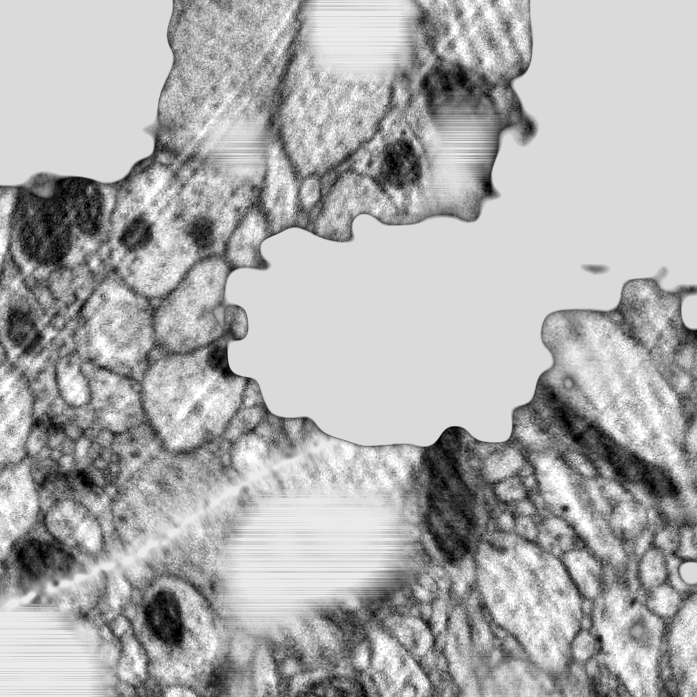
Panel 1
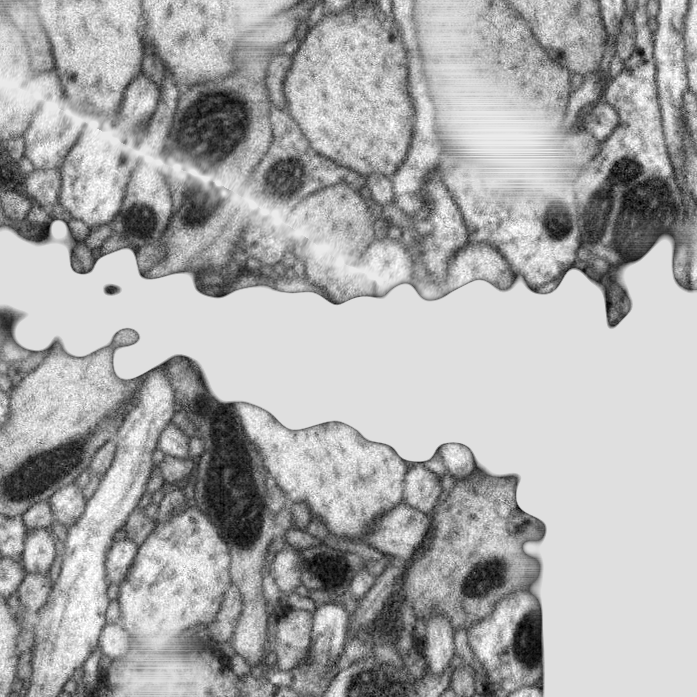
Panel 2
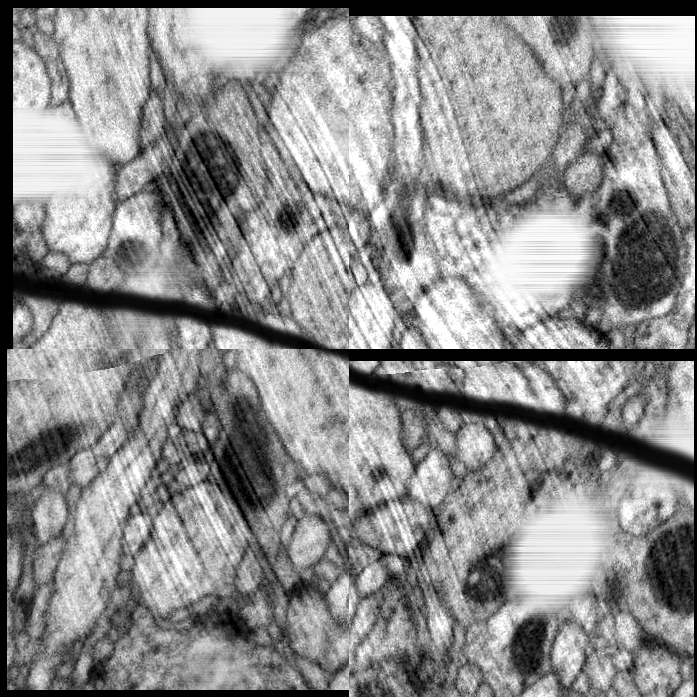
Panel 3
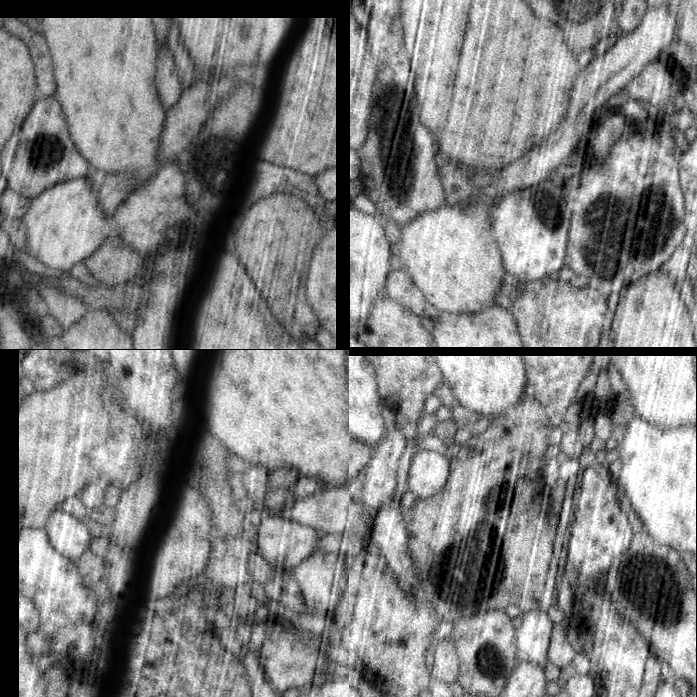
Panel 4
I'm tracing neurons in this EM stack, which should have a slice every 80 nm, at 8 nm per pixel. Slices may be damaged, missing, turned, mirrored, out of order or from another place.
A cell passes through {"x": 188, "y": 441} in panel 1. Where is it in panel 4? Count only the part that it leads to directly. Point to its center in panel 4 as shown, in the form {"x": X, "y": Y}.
{"x": 480, "y": 364}

